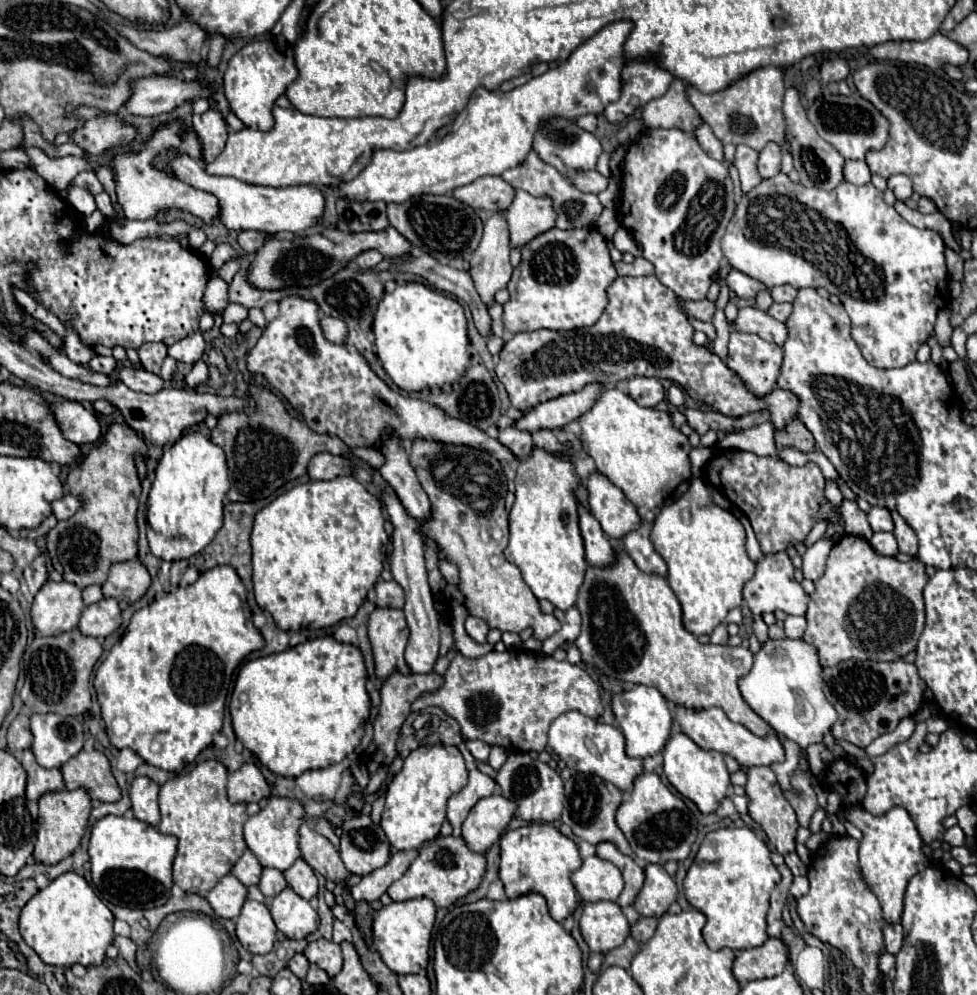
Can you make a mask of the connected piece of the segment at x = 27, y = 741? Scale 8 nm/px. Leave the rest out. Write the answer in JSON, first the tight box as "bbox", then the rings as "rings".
{"bbox":[6,714,32,750],"rings":[[[18,714],[18,718],[8,728],[6,740],[8,740],[8,750],[26,750],[26,748],[30,748],[32,734],[30,734],[30,728],[28,728],[28,716]]]}

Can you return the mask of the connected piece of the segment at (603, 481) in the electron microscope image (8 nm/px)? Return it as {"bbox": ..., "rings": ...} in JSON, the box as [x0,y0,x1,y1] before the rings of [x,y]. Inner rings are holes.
{"bbox":[588,472,640,538],"rings":[[[596,472],[588,478],[590,510],[610,538],[624,538],[640,526],[634,504],[604,474]]]}

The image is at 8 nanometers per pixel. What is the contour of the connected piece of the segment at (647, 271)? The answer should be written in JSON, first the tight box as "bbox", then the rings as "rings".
{"bbox":[614,258,654,276],"rings":[[[636,258],[632,264],[616,262],[614,266],[616,266],[618,276],[650,276],[650,274],[654,274],[654,266],[650,262],[646,262],[644,258]]]}

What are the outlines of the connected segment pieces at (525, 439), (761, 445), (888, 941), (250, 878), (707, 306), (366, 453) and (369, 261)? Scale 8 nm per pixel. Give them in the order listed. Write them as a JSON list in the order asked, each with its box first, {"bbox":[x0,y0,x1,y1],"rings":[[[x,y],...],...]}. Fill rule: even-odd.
[{"bbox":[498,426,534,460],"rings":[[[508,426],[506,430],[502,430],[498,436],[498,442],[502,442],[518,460],[528,458],[532,452],[532,446],[534,446],[532,436],[524,430],[514,428],[514,426]]]},{"bbox":[720,422,776,456],"rings":[[[764,422],[762,426],[726,434],[720,446],[724,450],[748,450],[758,456],[766,456],[766,448],[776,448],[774,432],[776,432],[774,426],[770,422]]]},{"bbox":[884,924,902,954],"rings":[[[884,924],[884,946],[886,952],[890,954],[898,954],[898,950],[902,948],[902,926],[900,924]]]},{"bbox":[230,850,262,886],"rings":[[[246,850],[242,854],[242,858],[232,866],[230,874],[234,874],[244,886],[252,886],[252,884],[258,884],[260,874],[262,874],[262,866],[256,860],[256,856],[250,850]]]},{"bbox":[678,298,714,322],"rings":[[[678,298],[678,304],[680,304],[680,308],[684,310],[684,314],[686,314],[686,316],[690,316],[690,318],[704,320],[704,322],[710,322],[710,320],[712,320],[714,304],[712,304],[710,300],[690,302],[690,300],[684,300],[684,298]]]},{"bbox":[350,448,386,470],"rings":[[[352,448],[350,454],[354,454],[358,460],[366,462],[368,466],[372,466],[376,470],[386,462],[384,454],[380,454],[380,450],[374,450],[374,448]]]},{"bbox":[356,250,384,270],"rings":[[[368,250],[368,252],[362,252],[356,256],[356,264],[360,270],[372,270],[384,256],[376,250]]]}]

